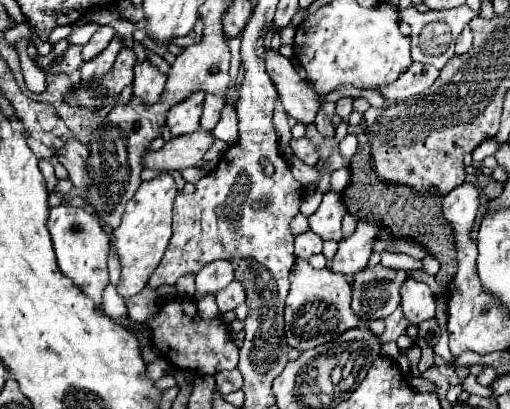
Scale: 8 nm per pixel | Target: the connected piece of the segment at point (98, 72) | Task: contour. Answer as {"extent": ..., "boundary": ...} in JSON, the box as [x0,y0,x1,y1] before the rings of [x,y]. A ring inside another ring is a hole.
{"extent":[80,36,122,82],"boundary":[[[114,36],[110,46],[100,56],[96,56],[94,60],[88,60],[80,66],[80,80],[82,82],[92,82],[94,78],[102,78],[102,74],[110,72],[120,48],[122,48],[122,38]]]}

